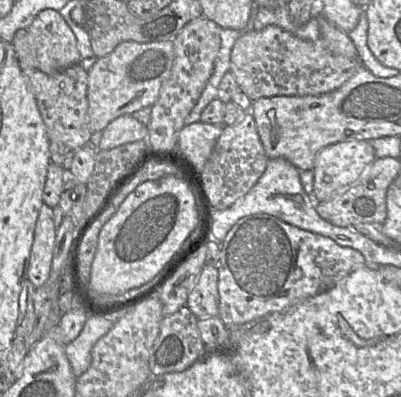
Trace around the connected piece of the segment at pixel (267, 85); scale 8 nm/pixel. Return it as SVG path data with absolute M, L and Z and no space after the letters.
M274 25L261 30L244 30L235 41L230 55L230 69L238 87L256 101L274 96L318 96L336 90L352 78L364 66L359 60L335 54L324 44L322 38L315 41L298 38L292 33Z

